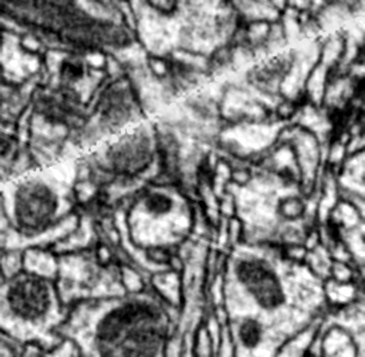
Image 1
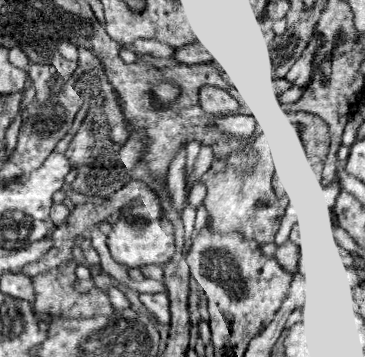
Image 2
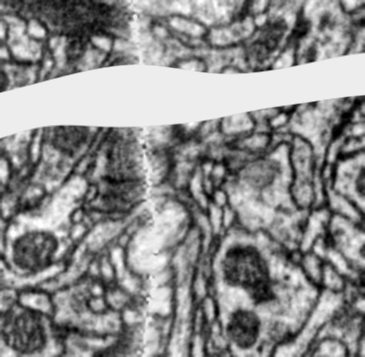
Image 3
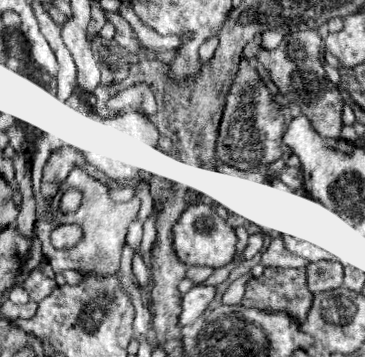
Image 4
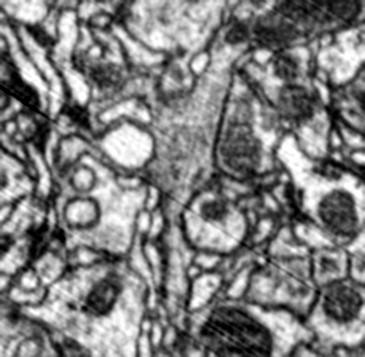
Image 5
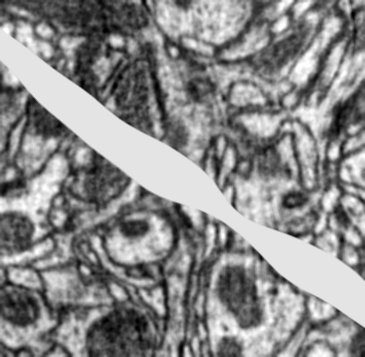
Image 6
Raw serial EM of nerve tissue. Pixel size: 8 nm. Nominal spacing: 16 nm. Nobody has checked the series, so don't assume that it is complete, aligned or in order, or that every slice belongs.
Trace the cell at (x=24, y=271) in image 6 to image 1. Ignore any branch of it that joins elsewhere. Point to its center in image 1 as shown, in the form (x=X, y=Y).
(x=41, y=263)

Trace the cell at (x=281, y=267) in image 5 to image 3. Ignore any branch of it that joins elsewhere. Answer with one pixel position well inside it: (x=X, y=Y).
(x=72, y=313)

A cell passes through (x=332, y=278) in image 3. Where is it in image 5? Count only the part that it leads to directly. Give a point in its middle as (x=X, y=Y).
(x=28, y=281)

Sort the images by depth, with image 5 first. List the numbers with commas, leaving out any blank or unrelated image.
5, 4, 1, 6, 2, 3

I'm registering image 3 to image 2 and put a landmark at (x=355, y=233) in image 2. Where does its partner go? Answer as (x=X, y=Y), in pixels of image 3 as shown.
(x=349, y=256)

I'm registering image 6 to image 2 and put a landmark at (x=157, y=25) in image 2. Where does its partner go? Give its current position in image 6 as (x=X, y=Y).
(x=200, y=24)

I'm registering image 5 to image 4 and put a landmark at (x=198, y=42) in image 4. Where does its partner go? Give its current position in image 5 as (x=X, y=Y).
(x=189, y=58)

